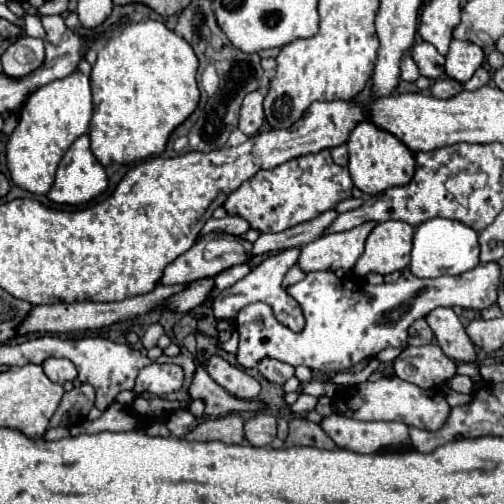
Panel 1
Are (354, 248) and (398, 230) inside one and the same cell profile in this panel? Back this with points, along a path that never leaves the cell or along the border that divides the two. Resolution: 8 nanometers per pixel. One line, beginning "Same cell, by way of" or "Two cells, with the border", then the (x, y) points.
Two cells, with the border (351, 272), (365, 251), (366, 239), (370, 235), (370, 231), (377, 224)

